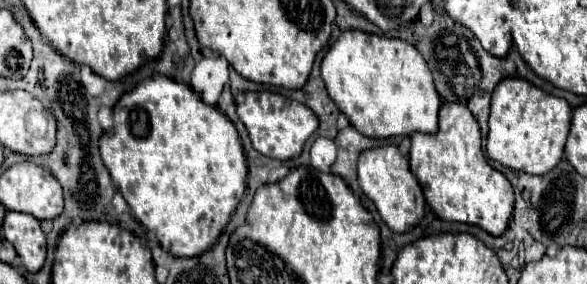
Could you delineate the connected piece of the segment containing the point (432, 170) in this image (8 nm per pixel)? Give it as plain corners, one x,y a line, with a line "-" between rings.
444,103
438,133
414,133
410,139
410,169
420,181
426,201
436,215
444,221
476,225
494,237
504,235
514,209
514,189
500,171
488,165
482,153
480,127
472,113
460,103

